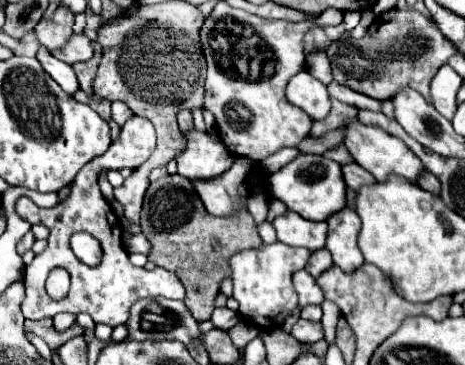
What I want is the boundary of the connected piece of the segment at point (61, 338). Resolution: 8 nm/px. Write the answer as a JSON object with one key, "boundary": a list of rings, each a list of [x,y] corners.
{"boundary":[[[47,317],[47,319],[39,319],[39,321],[33,321],[31,331],[33,331],[35,335],[39,335],[51,349],[61,347],[61,345],[67,343],[69,339],[73,339],[73,337],[77,337],[77,335],[83,333],[83,329],[81,329],[77,323],[71,325],[67,331],[57,333],[57,331],[53,329],[53,319],[49,319],[49,317]]]}

